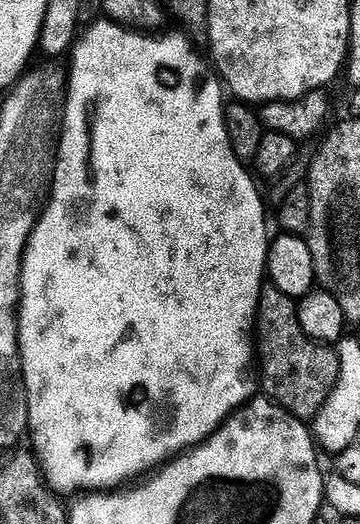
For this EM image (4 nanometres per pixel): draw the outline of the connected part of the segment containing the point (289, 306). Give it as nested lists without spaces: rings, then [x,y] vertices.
[[[275,286],[261,292],[259,312],[259,371],[265,374],[268,394],[298,417],[313,417],[328,402],[341,377],[342,360],[332,346],[315,342],[301,328],[298,304]]]

